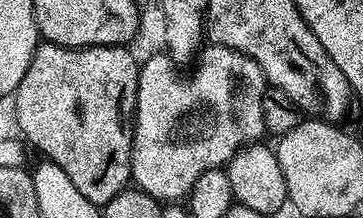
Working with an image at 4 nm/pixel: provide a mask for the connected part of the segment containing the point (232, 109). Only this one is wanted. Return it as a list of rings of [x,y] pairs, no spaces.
[[[206,45],[201,48],[200,54],[197,56],[194,68],[190,72],[181,71],[179,64],[171,59],[169,54],[150,55],[145,60],[141,60],[138,69],[138,93],[136,96],[136,110],[134,112],[134,129],[132,132],[132,146],[130,149],[130,177],[136,184],[139,191],[144,191],[159,201],[182,201],[189,196],[192,185],[196,185],[200,173],[208,173],[225,168],[230,159],[237,151],[251,144],[257,144],[262,138],[261,135],[267,134],[264,125],[264,97],[268,90],[266,74],[260,69],[260,65],[252,57],[248,57],[244,53],[240,53],[231,47],[220,47],[217,45]]]

